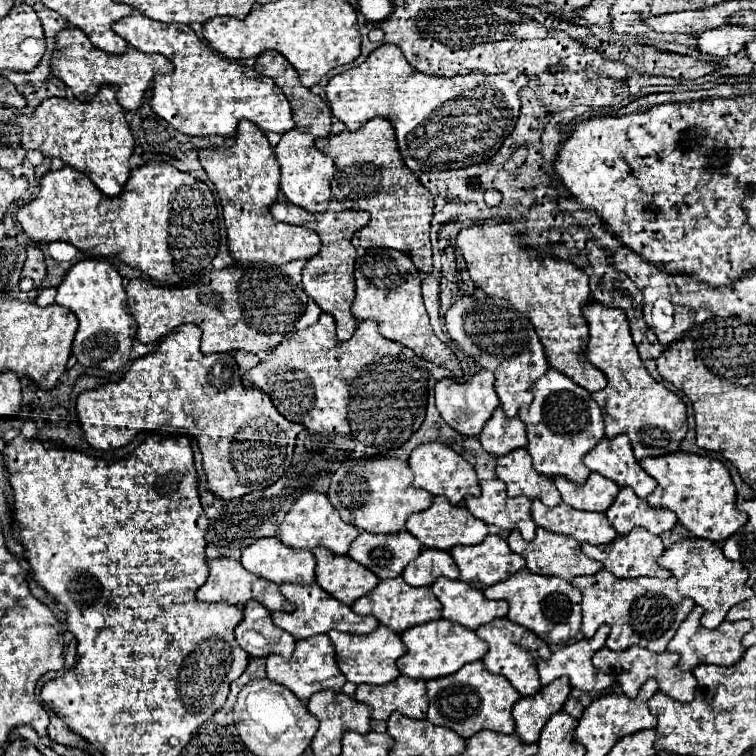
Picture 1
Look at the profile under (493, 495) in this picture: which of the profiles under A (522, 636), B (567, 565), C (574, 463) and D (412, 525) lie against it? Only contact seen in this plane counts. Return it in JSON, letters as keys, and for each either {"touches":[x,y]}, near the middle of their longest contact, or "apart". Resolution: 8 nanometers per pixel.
{"A":"apart","B":{"touches":[522,535]},"C":"apart","D":{"touches":[475,516]}}

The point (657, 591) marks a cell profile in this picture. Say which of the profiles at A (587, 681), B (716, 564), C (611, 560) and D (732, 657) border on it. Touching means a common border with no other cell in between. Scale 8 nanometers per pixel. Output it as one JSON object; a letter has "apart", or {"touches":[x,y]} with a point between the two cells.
{"A":{"touches":[598,628]},"B":{"touches":[680,593]},"C":{"touches":[634,577]},"D":{"touches":[678,627]}}

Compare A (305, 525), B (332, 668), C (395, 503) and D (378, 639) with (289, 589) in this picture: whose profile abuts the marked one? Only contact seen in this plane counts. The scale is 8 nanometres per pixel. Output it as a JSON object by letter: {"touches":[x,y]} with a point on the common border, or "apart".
{"A":"apart","B":{"touches":[311,636]},"C":"apart","D":{"touches":[352,633]}}

